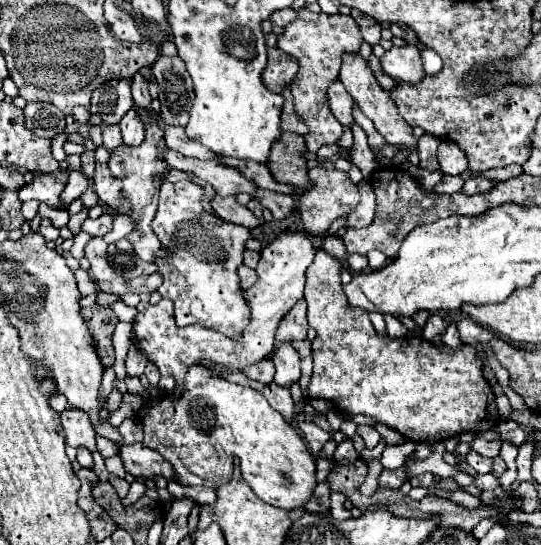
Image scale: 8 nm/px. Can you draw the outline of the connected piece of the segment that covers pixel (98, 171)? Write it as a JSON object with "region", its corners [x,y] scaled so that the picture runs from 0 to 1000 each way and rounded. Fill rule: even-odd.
{"region":[[[187,266],[176,270],[176,321],[172,321],[172,347],[190,372],[201,380],[224,380],[238,387],[238,372],[224,361],[224,336],[201,314],[201,277]]]}

